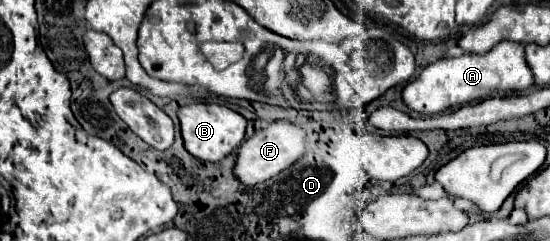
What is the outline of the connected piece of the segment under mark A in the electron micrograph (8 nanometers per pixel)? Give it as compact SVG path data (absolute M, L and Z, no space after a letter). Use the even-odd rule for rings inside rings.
M504 40L486 54L462 54L456 58L442 58L422 70L422 74L408 82L402 90L404 104L418 114L438 114L452 106L466 106L488 96L506 96L524 92L534 84L534 74L526 66L524 44Z

